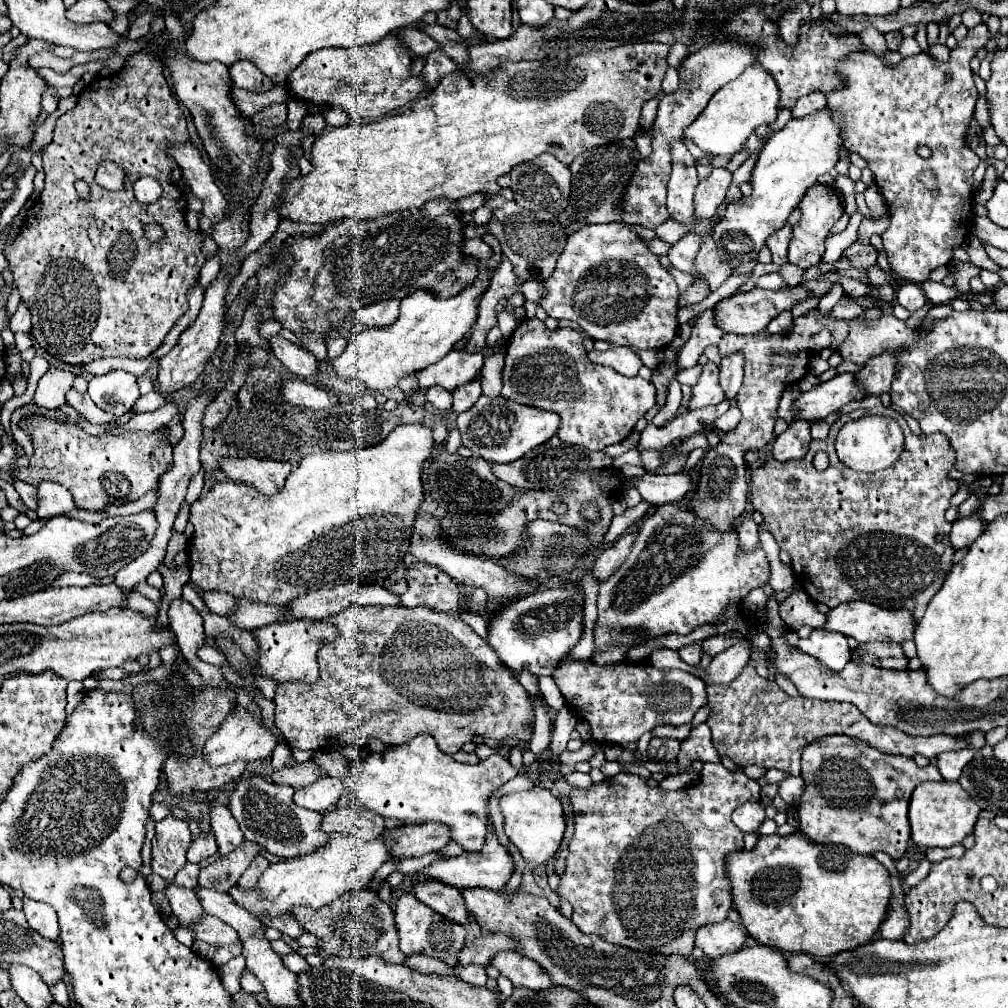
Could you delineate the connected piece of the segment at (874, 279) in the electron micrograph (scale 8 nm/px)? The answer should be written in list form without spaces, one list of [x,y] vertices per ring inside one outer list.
[[[870,266],[868,276],[870,276],[870,284],[892,284],[892,286],[896,286],[896,280],[892,278],[892,274],[882,272],[878,266]]]

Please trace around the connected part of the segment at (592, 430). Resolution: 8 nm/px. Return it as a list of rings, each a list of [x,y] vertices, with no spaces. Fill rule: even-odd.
[[[538,318],[522,320],[510,336],[502,384],[502,396],[508,400],[558,412],[562,418],[558,438],[568,444],[586,446],[588,450],[602,450],[604,446],[622,442],[646,410],[656,404],[652,382],[640,376],[628,378],[608,366],[592,364],[580,332],[574,328],[548,330]]]

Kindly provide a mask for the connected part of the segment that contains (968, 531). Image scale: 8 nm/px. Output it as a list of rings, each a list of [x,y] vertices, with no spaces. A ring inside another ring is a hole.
[[[968,516],[968,518],[962,518],[962,520],[954,522],[952,532],[950,532],[952,548],[954,550],[968,548],[982,534],[982,530],[984,530],[984,526],[982,526],[978,516]]]

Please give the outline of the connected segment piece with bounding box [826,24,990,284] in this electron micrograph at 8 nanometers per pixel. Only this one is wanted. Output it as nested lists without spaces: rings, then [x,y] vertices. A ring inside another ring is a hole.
[[[978,24],[978,26],[970,28],[970,30],[968,30],[968,36],[966,36],[964,40],[960,40],[960,44],[952,50],[952,58],[950,58],[948,64],[938,62],[938,60],[932,60],[928,54],[920,52],[920,54],[916,54],[916,56],[908,56],[908,58],[904,58],[900,64],[892,66],[892,70],[886,68],[886,66],[882,66],[882,62],[880,62],[874,54],[870,54],[870,52],[856,52],[856,54],[850,54],[848,58],[844,58],[844,60],[838,64],[838,66],[840,66],[840,74],[842,74],[844,78],[848,78],[848,86],[846,86],[846,88],[840,88],[840,90],[834,90],[834,92],[830,92],[830,94],[826,94],[826,98],[828,98],[828,106],[830,106],[830,110],[832,110],[832,116],[834,116],[834,120],[840,122],[840,126],[842,126],[844,146],[848,148],[848,152],[856,152],[856,154],[860,154],[860,156],[868,162],[868,168],[874,172],[874,182],[876,182],[878,190],[882,192],[882,196],[886,198],[888,214],[890,214],[890,226],[880,234],[880,238],[882,238],[884,250],[886,250],[886,254],[888,254],[888,262],[890,262],[890,266],[892,266],[904,280],[908,280],[908,282],[916,282],[916,284],[920,284],[920,282],[928,280],[928,276],[930,276],[930,272],[932,272],[934,268],[938,268],[938,266],[948,266],[950,260],[952,260],[952,252],[954,252],[954,248],[962,246],[968,228],[972,230],[972,222],[974,222],[974,204],[972,204],[972,182],[970,182],[970,178],[972,178],[974,170],[978,168],[980,158],[968,148],[968,144],[966,144],[966,140],[964,140],[964,136],[966,136],[966,128],[968,128],[968,122],[970,122],[970,118],[972,118],[972,114],[974,114],[974,104],[976,104],[976,98],[978,98],[978,90],[976,90],[976,86],[974,86],[974,80],[972,80],[970,60],[976,56],[976,52],[978,52],[980,48],[986,46],[988,40],[990,40],[988,26],[986,26],[986,24]],[[946,74],[950,74],[952,78],[948,80]],[[916,146],[928,146],[928,148],[932,150],[932,156],[930,156],[930,158],[920,158],[920,156],[916,154]],[[924,168],[932,168],[934,174],[936,174],[936,180],[938,180],[938,194],[936,194],[936,196],[934,196],[930,190],[926,190],[926,188],[920,184],[920,180],[918,180],[918,172],[924,170]]]

